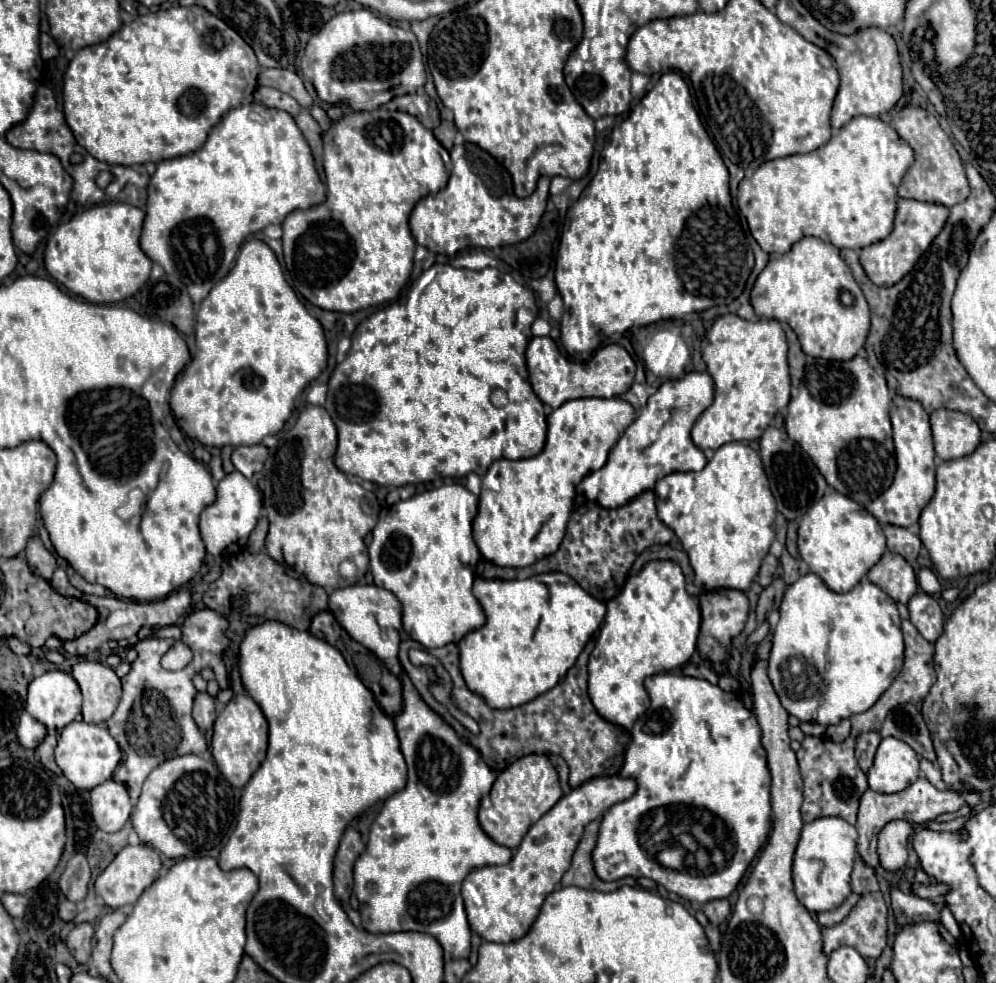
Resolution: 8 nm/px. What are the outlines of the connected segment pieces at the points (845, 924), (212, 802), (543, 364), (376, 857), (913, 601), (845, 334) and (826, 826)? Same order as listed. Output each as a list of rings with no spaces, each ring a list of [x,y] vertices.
[[[882,892],[862,894],[862,898],[852,908],[848,918],[844,918],[840,924],[832,928],[822,928],[824,952],[830,954],[840,946],[850,946],[850,948],[856,948],[864,958],[878,958],[886,946],[886,922],[888,922],[888,906],[886,906],[884,894]]]
[[[196,754],[176,756],[154,768],[130,816],[140,840],[168,858],[206,856],[230,832],[234,818],[236,804],[232,786],[222,778],[214,762]]]
[[[533,337],[526,350],[526,364],[530,374],[530,384],[536,396],[552,406],[560,408],[568,400],[576,398],[616,398],[622,396],[634,382],[636,365],[632,356],[618,344],[608,344],[596,352],[594,358],[588,362],[576,362],[564,357],[558,350],[555,342],[550,337]]]
[[[402,674],[402,710],[396,714],[396,730],[400,750],[406,758],[407,784],[404,790],[390,796],[382,806],[378,818],[370,826],[365,850],[353,868],[353,893],[360,902],[362,928],[374,934],[416,930],[434,936],[444,948],[446,962],[470,956],[470,926],[460,896],[460,884],[470,870],[492,864],[508,864],[512,850],[490,840],[478,824],[478,806],[484,795],[491,791],[496,774],[486,766],[476,748],[462,742],[456,732],[434,714],[410,678]]]
[[[918,592],[910,598],[908,612],[910,612],[910,622],[918,628],[918,632],[928,642],[936,642],[938,636],[942,634],[942,624],[944,624],[940,604],[930,594]]]
[[[802,238],[792,246],[790,252],[776,260],[770,260],[758,276],[750,298],[758,318],[774,318],[786,322],[798,334],[802,350],[814,358],[852,360],[864,346],[870,330],[870,310],[860,286],[856,284],[848,264],[840,256],[840,250],[820,238]]]
[[[838,816],[818,818],[810,824],[804,824],[800,832],[800,840],[794,852],[794,888],[800,904],[808,912],[826,912],[838,908],[850,894],[852,894],[852,882],[850,874],[854,868],[856,858],[856,828],[852,824],[846,824],[846,820]]]

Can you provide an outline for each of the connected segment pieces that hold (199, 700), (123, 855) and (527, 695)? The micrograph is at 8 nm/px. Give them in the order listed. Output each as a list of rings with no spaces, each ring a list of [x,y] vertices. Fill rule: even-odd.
[[[198,692],[194,698],[194,720],[202,732],[210,730],[214,724],[214,710],[216,710],[216,700],[210,698],[206,692]]]
[[[140,844],[140,846],[126,846],[118,852],[118,856],[110,862],[110,866],[96,878],[94,888],[96,894],[104,900],[110,908],[120,908],[124,904],[134,904],[140,894],[158,878],[160,872],[160,856],[156,850]]]
[[[562,572],[550,574],[556,574],[556,578],[536,576],[525,580],[487,580],[476,577],[474,580],[473,594],[484,608],[486,624],[458,642],[460,670],[466,686],[482,696],[490,708],[502,710],[522,706],[554,688],[568,668],[574,666],[576,658],[606,616],[606,604],[584,592],[574,578]],[[537,578],[548,588],[548,600],[542,606],[540,620],[536,612]]]

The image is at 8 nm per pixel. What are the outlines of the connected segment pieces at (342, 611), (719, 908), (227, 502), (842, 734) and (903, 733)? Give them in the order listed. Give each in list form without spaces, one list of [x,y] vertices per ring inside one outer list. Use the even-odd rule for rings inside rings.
[[[352,584],[338,588],[330,594],[330,612],[336,616],[338,624],[342,628],[350,628],[350,636],[366,646],[370,652],[374,652],[380,662],[394,674],[402,674],[402,666],[398,662],[398,644],[400,644],[400,602],[396,596],[384,588],[378,588],[374,584]],[[382,632],[388,636],[388,640],[382,638]]]
[[[726,898],[710,900],[710,902],[704,904],[702,910],[708,916],[708,920],[710,920],[712,926],[720,926],[728,918],[728,914],[730,914],[730,902]]]
[[[238,470],[224,476],[224,480],[218,482],[218,498],[214,504],[202,510],[200,516],[200,534],[206,544],[206,552],[212,556],[220,556],[222,552],[230,552],[228,546],[238,544],[240,549],[246,547],[250,532],[254,530],[258,522],[258,514],[262,508],[260,496],[250,480],[246,480]]]
[[[842,720],[840,724],[834,724],[834,726],[828,726],[826,728],[826,736],[834,742],[842,742],[846,740],[846,736],[850,736],[850,720]]]
[[[902,704],[888,712],[886,720],[882,722],[880,736],[892,736],[902,742],[906,742],[920,758],[936,762],[936,752],[932,746],[932,736],[926,728],[926,722],[920,714],[920,710],[914,704]]]

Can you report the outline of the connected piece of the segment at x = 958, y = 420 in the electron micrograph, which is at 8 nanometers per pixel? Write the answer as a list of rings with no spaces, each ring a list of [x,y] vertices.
[[[934,410],[930,414],[936,456],[942,460],[962,458],[980,444],[980,428],[972,416],[954,410]]]

